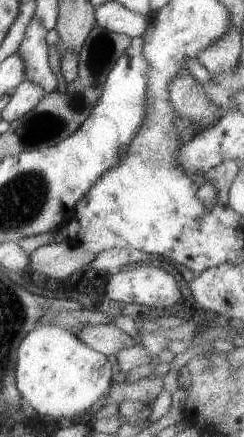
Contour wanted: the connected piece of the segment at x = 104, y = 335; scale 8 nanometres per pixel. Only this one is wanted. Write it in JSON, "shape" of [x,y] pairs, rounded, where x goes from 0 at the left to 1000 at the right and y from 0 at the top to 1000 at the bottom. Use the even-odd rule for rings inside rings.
{"shape":[[[451,741],[348,744],[311,767],[365,801],[406,805],[422,815],[471,812],[480,801],[553,787],[537,769],[520,769],[488,748]]]}

